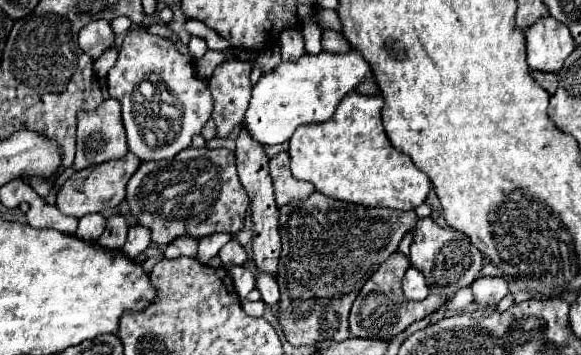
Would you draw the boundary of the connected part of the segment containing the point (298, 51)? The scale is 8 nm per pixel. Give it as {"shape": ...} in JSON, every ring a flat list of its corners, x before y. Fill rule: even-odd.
{"shape":[[285,29,279,35,279,49,281,49,281,59,283,61,295,61,301,55,305,55,305,43,303,43,303,35,301,29]]}

